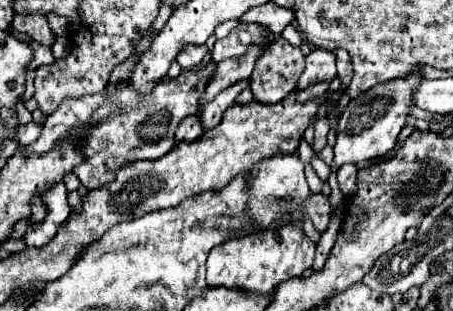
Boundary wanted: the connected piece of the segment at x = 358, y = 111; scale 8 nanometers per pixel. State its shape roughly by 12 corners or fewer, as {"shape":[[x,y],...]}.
{"shape":[[419,66],[377,84],[339,118],[333,166],[393,150]]}

